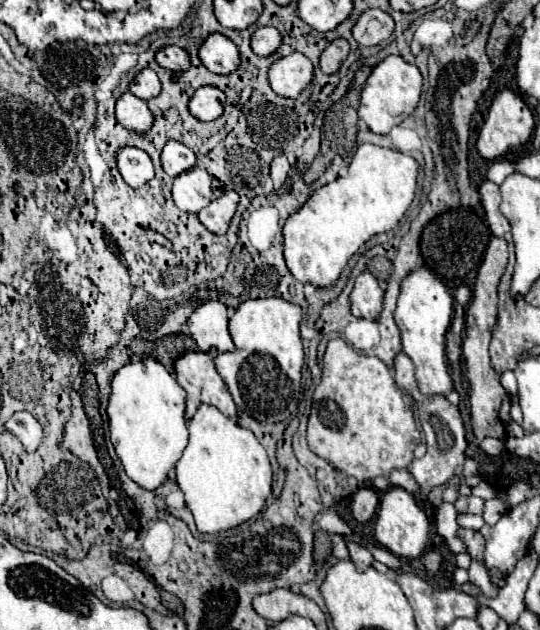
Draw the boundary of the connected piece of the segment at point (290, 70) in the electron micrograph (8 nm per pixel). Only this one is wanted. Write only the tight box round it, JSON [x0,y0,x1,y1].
[270,53,314,99]

